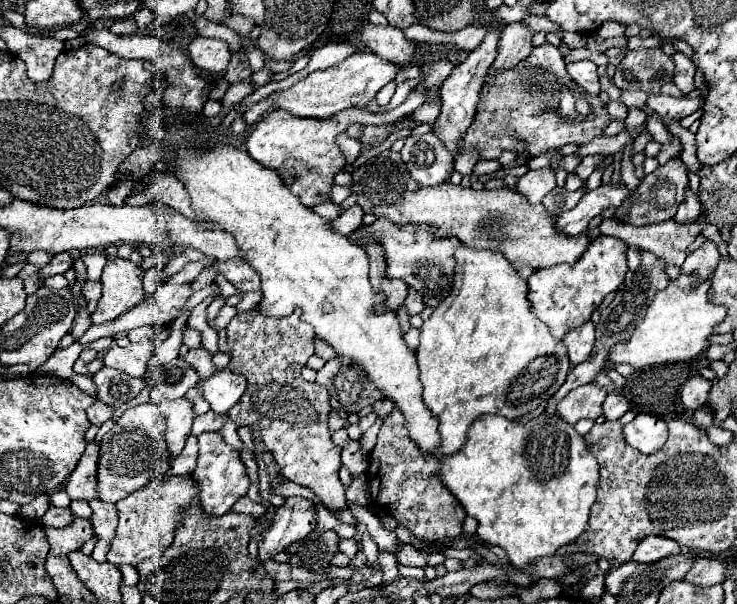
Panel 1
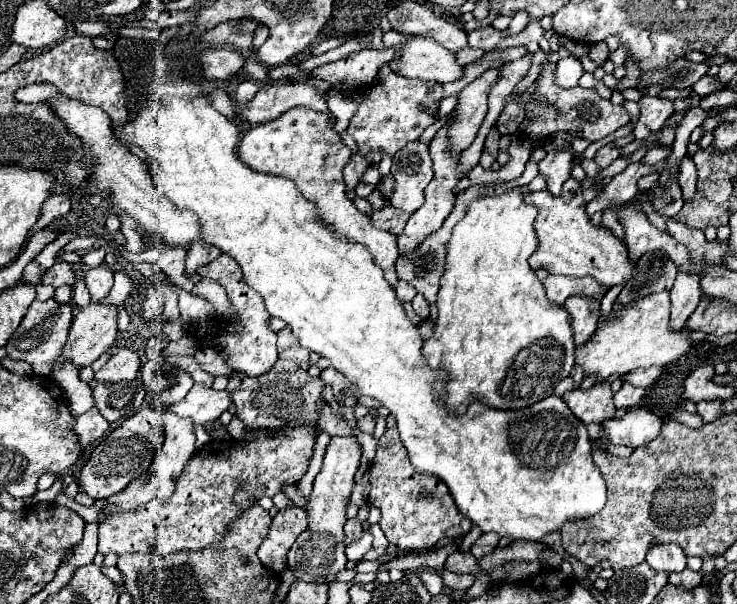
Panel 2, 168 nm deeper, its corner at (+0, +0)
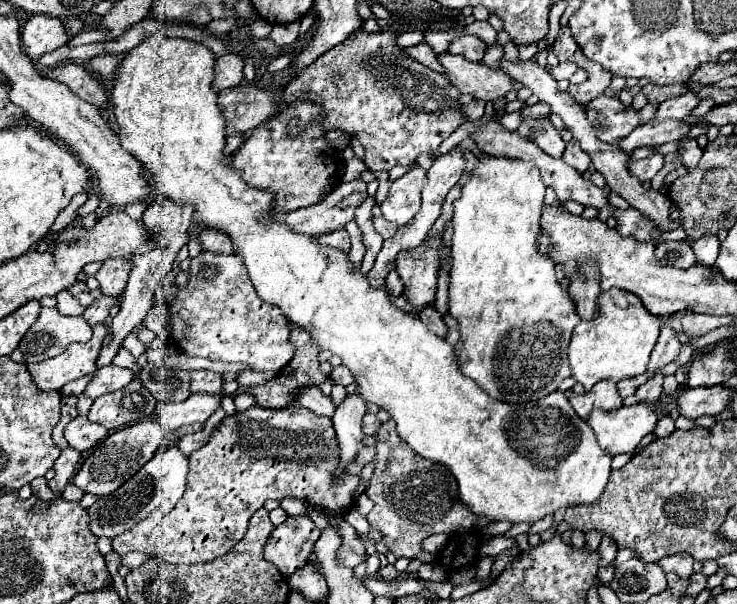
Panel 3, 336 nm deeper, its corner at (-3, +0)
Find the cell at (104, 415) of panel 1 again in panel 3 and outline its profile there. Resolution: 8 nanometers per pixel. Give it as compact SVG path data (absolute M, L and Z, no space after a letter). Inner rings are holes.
M75 417L67 427L65 427L65 439L69 447L75 451L89 451L95 447L101 439L107 437L107 429L103 425L91 423L87 417Z

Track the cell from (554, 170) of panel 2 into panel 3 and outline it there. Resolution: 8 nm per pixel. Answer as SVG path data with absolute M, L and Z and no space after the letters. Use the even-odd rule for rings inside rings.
M571 139L567 143L567 149L563 153L563 161L567 161L571 167L575 167L579 173L585 173L589 169L589 163L591 163L591 157L579 147L579 143L575 139Z

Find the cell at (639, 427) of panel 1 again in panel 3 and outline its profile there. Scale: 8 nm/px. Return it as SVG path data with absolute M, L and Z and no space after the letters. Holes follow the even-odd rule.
M643 403L637 405L623 405L619 409L613 411L603 411L603 409L595 409L591 411L591 415L587 417L587 425L593 429L597 443L601 445L603 451L607 451L609 455L619 455L619 453L633 453L635 447L641 443L641 439L649 433L653 433L657 423L657 415Z

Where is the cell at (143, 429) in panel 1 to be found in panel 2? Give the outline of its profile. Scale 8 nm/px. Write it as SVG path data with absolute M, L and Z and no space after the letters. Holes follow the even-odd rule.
M152 407L140 409L136 415L122 421L122 425L116 427L100 445L94 447L86 467L80 473L82 489L92 499L108 499L110 495L122 491L132 479L148 471L162 443L164 443L164 421L160 411Z

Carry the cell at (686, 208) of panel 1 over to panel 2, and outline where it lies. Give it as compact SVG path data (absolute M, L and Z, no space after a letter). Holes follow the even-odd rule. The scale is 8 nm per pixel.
M686 155L682 161L682 169L680 169L680 181L682 181L682 193L684 193L684 201L692 201L694 193L696 193L696 167L694 161Z

